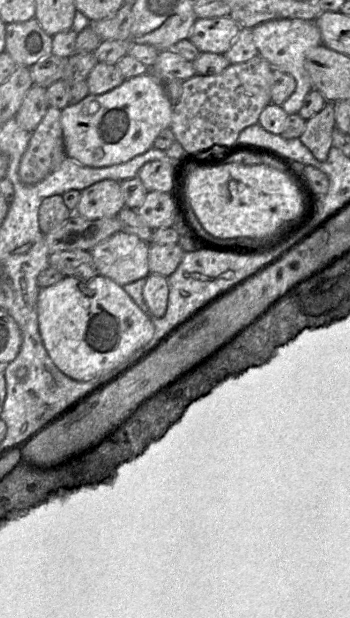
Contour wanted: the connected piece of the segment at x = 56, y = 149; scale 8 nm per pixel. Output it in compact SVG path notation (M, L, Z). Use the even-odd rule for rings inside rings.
M49 107L32 132L19 164L20 180L34 185L59 168L67 157L61 127L61 110Z

